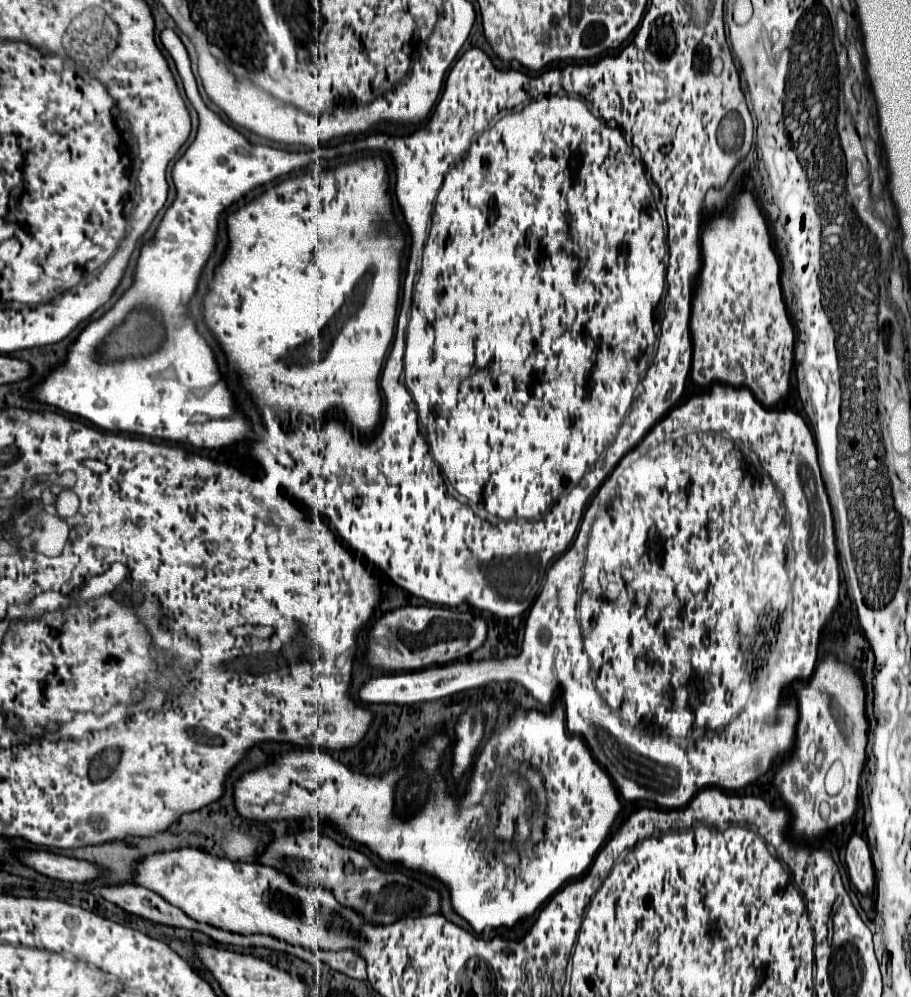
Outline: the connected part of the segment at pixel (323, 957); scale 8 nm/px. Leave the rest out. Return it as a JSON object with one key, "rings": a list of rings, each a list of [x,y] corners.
{"rings":[[[327,951],[327,953],[319,953],[317,959],[321,963],[325,963],[325,965],[329,965],[331,969],[351,977],[351,979],[359,979],[359,981],[367,979],[365,961],[357,953],[353,953],[353,951],[339,951],[339,953]]]}

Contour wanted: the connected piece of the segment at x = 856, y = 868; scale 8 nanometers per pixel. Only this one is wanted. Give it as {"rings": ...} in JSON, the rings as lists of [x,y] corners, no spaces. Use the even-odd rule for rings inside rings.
{"rings":[[[853,835],[847,843],[847,869],[851,883],[857,887],[861,895],[873,895],[875,889],[875,869],[871,861],[871,851],[867,841],[863,841],[859,835]]]}

